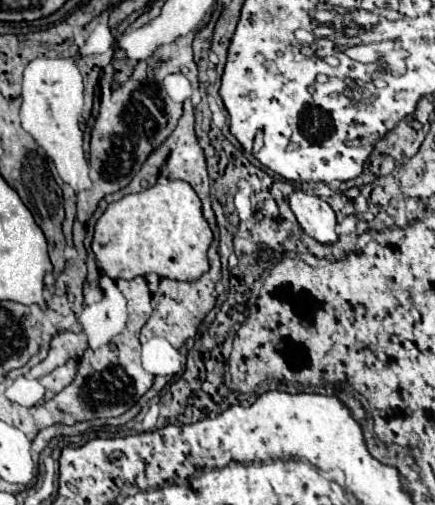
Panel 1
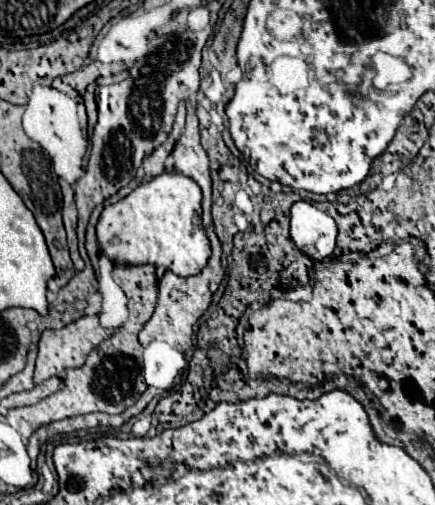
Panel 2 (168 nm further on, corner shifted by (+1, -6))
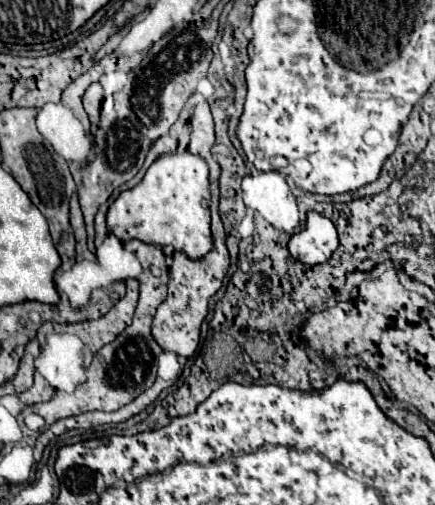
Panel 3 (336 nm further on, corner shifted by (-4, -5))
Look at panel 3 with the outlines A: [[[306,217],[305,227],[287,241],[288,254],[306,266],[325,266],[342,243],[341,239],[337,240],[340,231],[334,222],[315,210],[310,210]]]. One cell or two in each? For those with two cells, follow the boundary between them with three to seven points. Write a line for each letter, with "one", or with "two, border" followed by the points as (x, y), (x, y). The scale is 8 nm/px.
A: one

